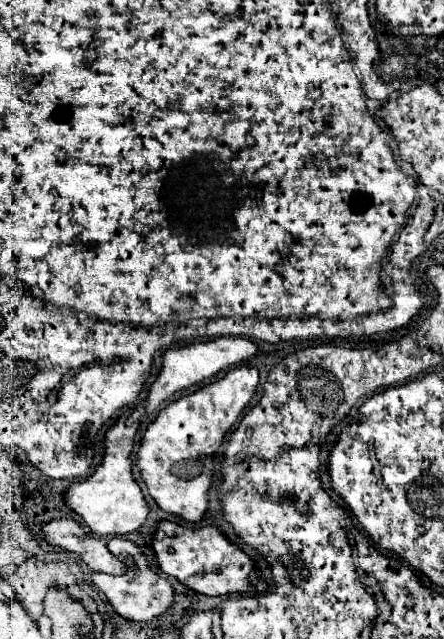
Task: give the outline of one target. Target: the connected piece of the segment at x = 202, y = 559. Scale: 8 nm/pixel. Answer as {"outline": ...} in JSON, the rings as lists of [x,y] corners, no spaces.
{"outline":[[[160,521],[154,539],[150,543],[150,549],[154,551],[160,571],[164,571],[170,577],[176,577],[182,585],[186,585],[196,593],[218,597],[248,591],[248,587],[244,587],[244,581],[254,571],[254,563],[244,551],[240,551],[234,543],[230,543],[216,527],[188,529],[172,521]]]}

